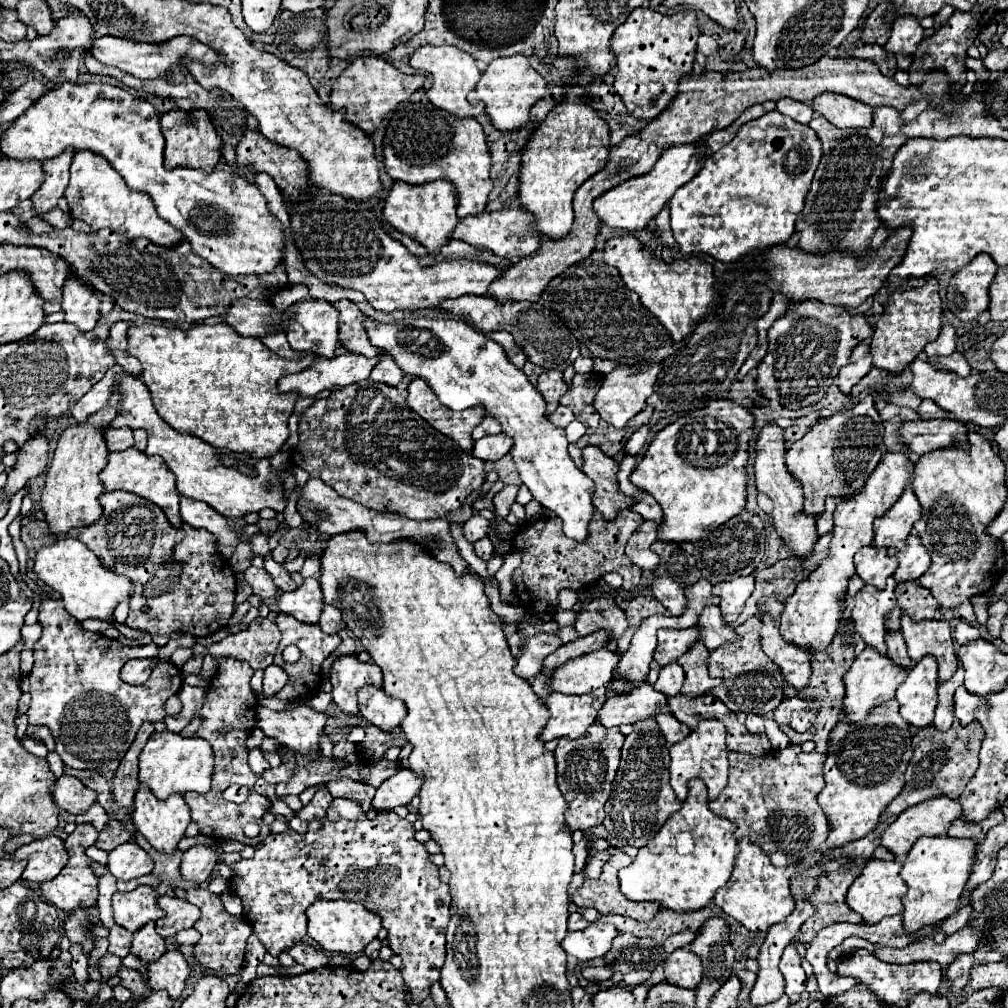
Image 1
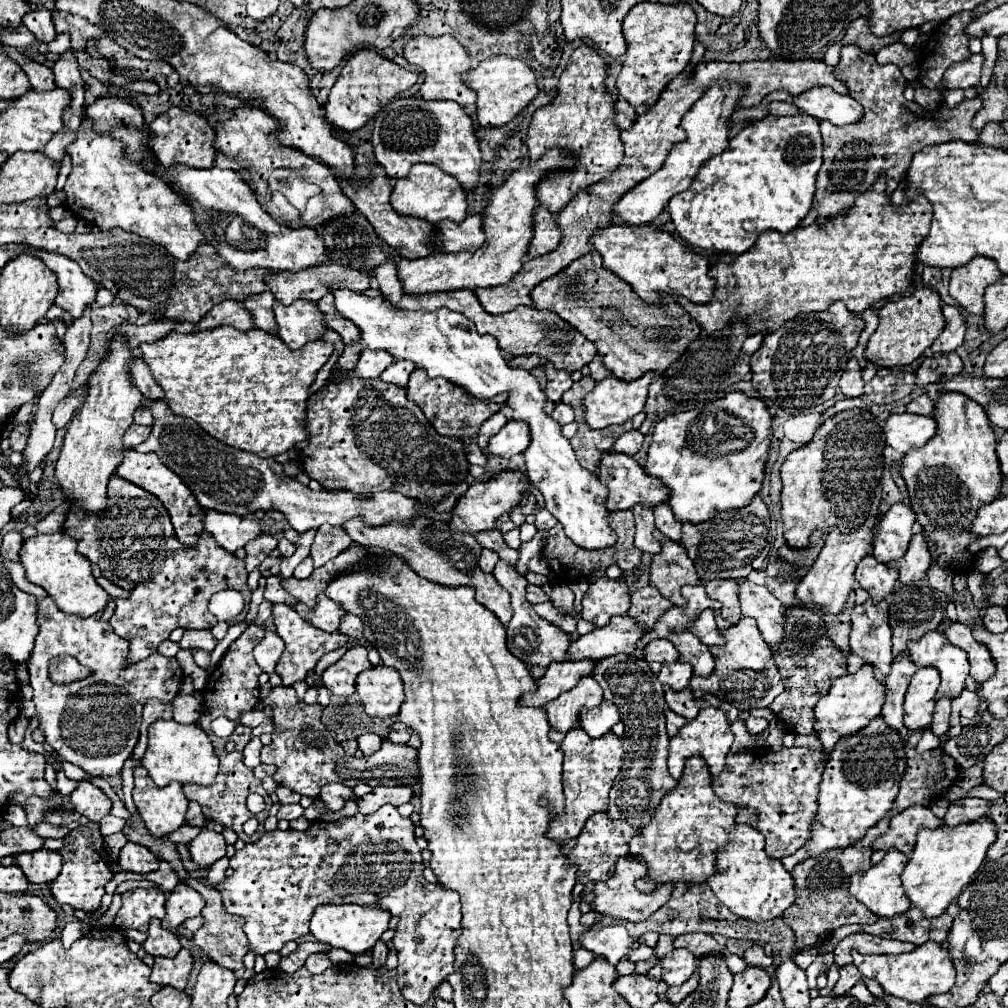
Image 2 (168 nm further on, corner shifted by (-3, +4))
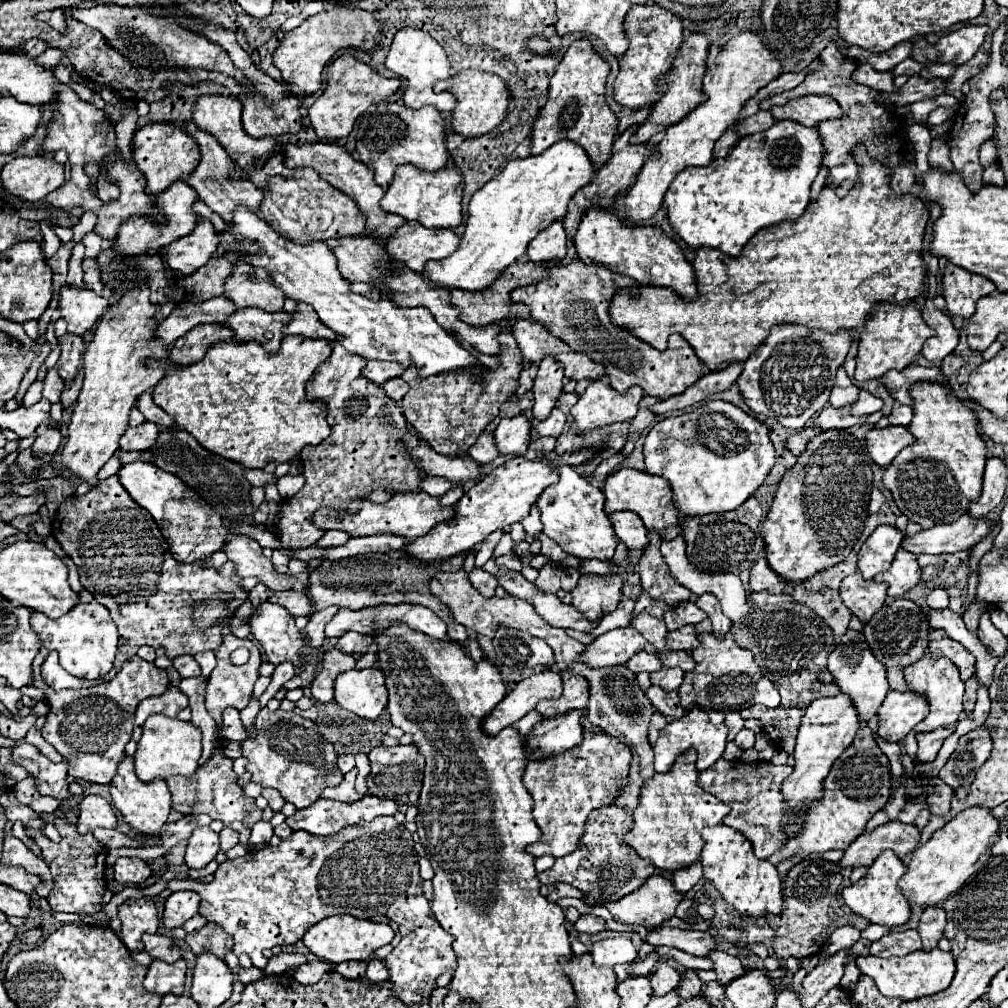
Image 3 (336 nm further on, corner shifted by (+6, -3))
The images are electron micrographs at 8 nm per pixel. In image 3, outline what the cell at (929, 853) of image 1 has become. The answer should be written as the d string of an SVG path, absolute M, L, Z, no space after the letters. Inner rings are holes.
M974 806L960 812L940 830L936 830L926 844L918 846L912 852L910 862L906 864L906 874L898 882L902 894L912 904L918 904L922 908L940 904L950 894L958 892L964 886L964 882L990 860L990 848L996 836L998 820L990 814L988 808Z

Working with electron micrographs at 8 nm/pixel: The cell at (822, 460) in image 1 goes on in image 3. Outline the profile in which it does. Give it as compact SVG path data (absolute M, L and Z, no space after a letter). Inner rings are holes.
M848 430L816 434L798 462L786 470L764 520L766 560L786 582L802 582L844 560L864 530L872 490L872 458L866 442Z

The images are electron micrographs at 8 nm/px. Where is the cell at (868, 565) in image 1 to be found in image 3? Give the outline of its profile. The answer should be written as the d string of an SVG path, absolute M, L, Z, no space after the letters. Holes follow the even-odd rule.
M860 572L846 576L840 584L840 596L844 604L854 612L860 622L868 622L874 612L884 606L886 600L886 582L878 584L874 580L864 580Z

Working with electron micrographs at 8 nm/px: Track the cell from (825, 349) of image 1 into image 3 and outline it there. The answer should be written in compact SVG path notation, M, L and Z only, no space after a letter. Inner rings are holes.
M800 324L774 326L770 336L744 362L744 370L738 376L744 402L756 414L776 418L782 426L804 428L828 404L836 370L844 364L850 344L852 338L844 328L830 334Z

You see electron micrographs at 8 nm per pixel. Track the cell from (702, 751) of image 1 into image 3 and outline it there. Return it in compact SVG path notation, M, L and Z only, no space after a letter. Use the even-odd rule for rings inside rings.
M694 706L684 718L674 720L664 730L660 730L660 738L654 744L654 754L656 754L654 756L654 768L656 768L656 772L664 774L666 770L670 770L672 764L676 762L676 758L680 754L684 754L688 748L696 748L696 752L698 752L698 770L700 772L708 770L722 756L724 746L726 746L726 734L728 734L728 728L724 724L714 726L708 720L708 714L702 708Z

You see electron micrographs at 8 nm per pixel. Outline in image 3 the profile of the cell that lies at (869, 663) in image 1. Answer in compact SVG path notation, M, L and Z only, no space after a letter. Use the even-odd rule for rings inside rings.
M840 692L836 696L828 696L828 698L818 698L806 708L806 714L802 716L798 738L796 738L794 772L782 784L782 792L784 792L788 806L800 808L796 824L786 828L790 836L794 836L800 830L800 826L804 824L804 814L806 814L810 802L822 798L822 780L828 776L836 758L852 744L858 728L862 728L858 710L854 708L850 696L844 692Z

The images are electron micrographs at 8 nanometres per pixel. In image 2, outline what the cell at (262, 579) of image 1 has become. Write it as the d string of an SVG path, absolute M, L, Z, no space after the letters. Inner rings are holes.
M269 577L269 579L267 579L267 585L265 585L265 599L267 599L269 603L279 603L279 601L283 601L283 603L287 603L287 605L299 603L293 595L289 595L289 593L283 589L279 577Z

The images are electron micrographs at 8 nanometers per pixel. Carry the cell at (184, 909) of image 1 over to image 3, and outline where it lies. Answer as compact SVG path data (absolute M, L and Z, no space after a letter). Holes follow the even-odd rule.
M172 892L166 898L162 922L166 928L178 928L178 926L184 926L184 922L190 920L194 914L198 914L198 894Z

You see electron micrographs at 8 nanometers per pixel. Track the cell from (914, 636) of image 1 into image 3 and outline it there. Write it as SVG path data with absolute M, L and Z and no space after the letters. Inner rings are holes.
M924 654L918 662L904 668L904 678L908 682L908 688L914 692L924 692L928 698L928 704L930 704L930 714L916 726L916 732L932 732L934 728L954 726L958 722L960 712L964 710L964 706L962 706L964 684L960 680L958 668L948 658L934 660L930 654Z

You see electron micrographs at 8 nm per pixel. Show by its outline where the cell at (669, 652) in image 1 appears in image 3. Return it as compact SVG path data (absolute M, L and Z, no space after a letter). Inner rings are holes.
M638 652L636 656L630 658L630 662L626 662L626 666L634 672L634 674L640 674L640 672L658 672L662 668L662 662L656 654L648 654L648 652Z

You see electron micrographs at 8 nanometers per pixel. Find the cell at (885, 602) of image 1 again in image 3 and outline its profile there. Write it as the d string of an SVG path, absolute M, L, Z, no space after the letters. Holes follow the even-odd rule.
M846 630L846 634L840 638L838 646L828 658L828 670L834 676L834 682L840 686L840 690L850 694L862 722L878 712L890 686L886 682L886 668L882 666L882 662L876 660L862 630Z

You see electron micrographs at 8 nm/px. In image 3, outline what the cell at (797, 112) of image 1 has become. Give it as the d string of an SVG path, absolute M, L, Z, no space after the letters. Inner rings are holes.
M760 110L758 114L746 118L742 124L736 126L736 130L742 134L742 136L748 136L748 134L756 134L756 132L764 132L766 128L770 128L774 124L774 118L772 118L772 112L764 112Z

